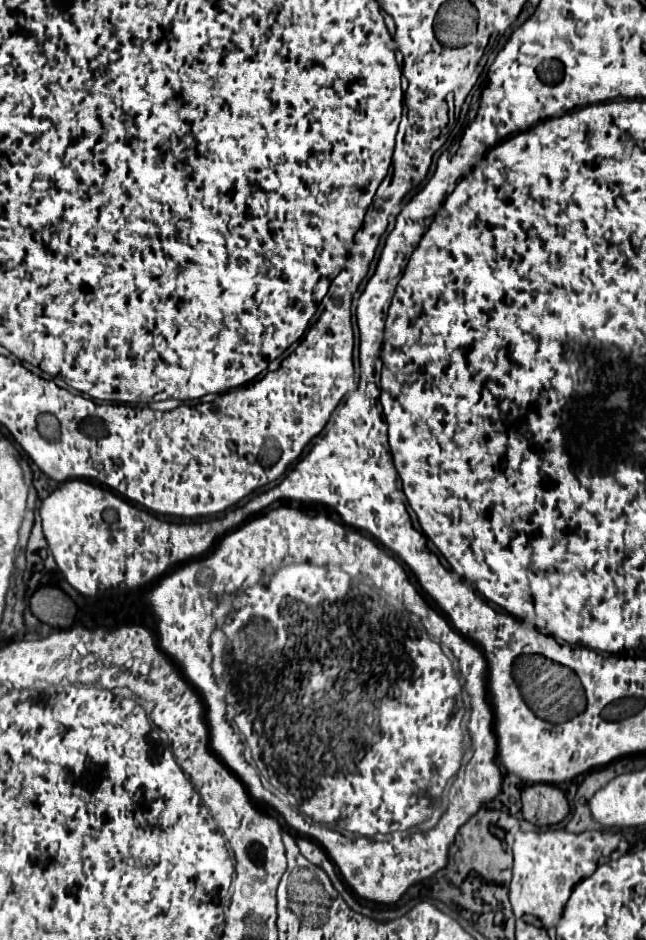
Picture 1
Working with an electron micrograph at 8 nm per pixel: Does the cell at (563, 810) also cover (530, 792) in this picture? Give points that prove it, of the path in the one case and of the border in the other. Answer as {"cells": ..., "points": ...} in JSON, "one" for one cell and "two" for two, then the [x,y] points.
{"cells":"one","points":[[536,790]]}

